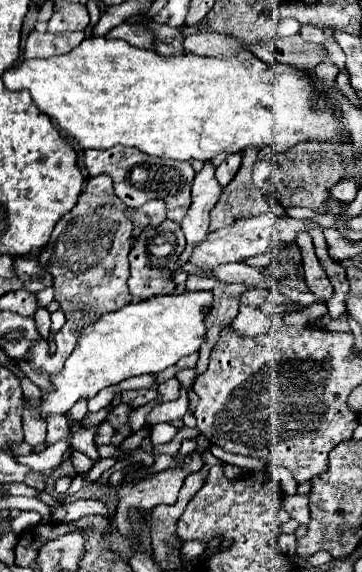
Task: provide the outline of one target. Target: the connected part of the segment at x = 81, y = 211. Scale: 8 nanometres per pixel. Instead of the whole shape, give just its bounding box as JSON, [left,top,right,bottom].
[19,176,133,388]

